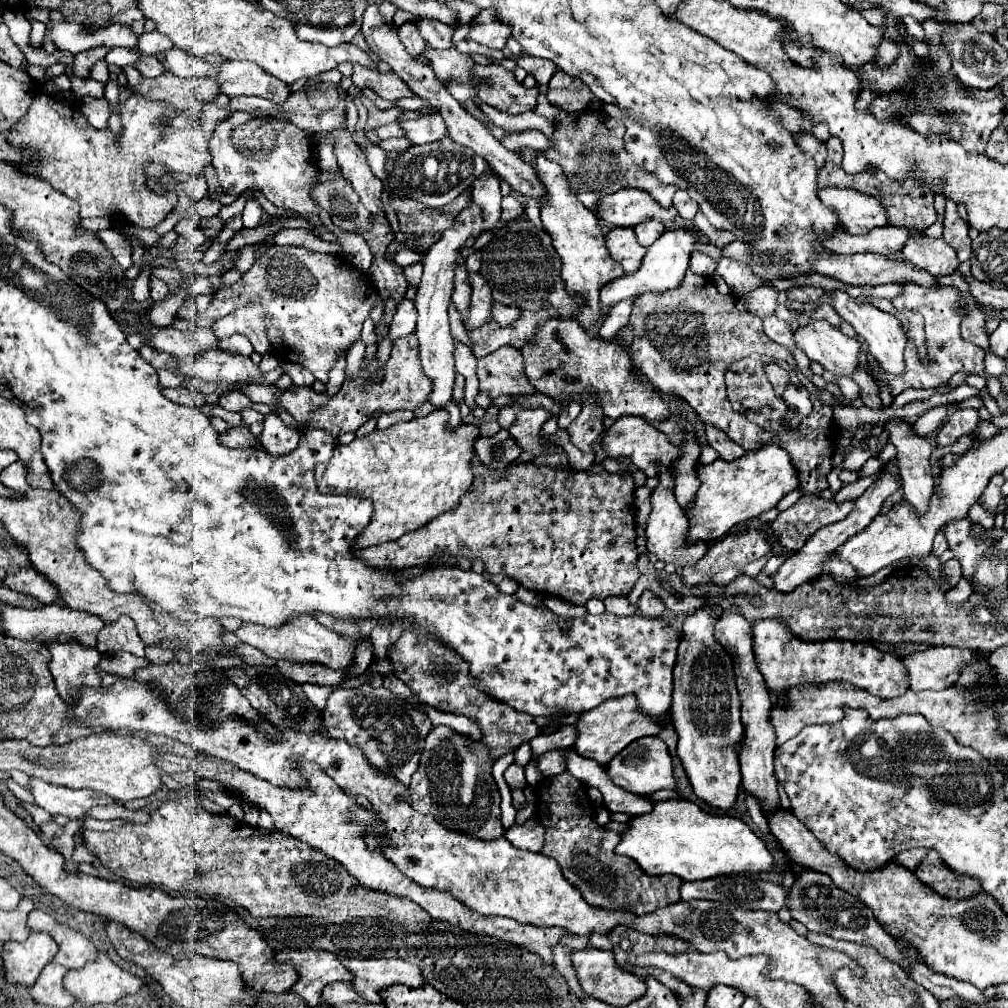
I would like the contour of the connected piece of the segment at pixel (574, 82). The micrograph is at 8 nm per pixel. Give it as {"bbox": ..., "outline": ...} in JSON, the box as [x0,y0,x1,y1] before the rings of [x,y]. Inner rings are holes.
{"bbox":[548,69,580,89],"outline":[[[558,69],[558,71],[552,75],[552,79],[550,79],[550,83],[548,83],[548,89],[558,89],[558,87],[578,87],[578,85],[580,85],[578,79],[574,79],[574,77],[566,75],[562,69]]]}

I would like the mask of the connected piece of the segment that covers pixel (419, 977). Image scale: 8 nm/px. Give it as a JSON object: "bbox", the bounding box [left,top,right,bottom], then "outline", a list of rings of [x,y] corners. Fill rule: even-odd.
{"bbox":[340,957,426,1003],"outline":[[[340,957],[346,969],[354,973],[354,989],[372,1003],[382,1003],[384,987],[408,985],[422,987],[426,979],[422,971],[402,959],[348,959]]]}

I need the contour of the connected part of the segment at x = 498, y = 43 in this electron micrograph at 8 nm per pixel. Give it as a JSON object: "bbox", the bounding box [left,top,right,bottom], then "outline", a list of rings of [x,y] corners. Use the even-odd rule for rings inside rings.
{"bbox":[466,9,510,49],"outline":[[[484,9],[470,21],[470,31],[466,39],[472,39],[490,49],[504,49],[508,37],[510,37],[510,27],[498,23],[494,11]]]}

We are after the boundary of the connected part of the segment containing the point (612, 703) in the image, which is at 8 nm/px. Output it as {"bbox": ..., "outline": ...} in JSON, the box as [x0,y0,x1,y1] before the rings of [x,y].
{"bbox":[574,695,666,765],"outline":[[[624,695],[624,697],[616,697],[610,699],[590,711],[584,711],[580,721],[576,723],[578,729],[578,741],[574,745],[576,753],[588,759],[598,761],[600,765],[608,765],[610,759],[622,751],[622,747],[626,747],[628,743],[640,739],[640,737],[648,737],[648,735],[658,735],[664,729],[666,723],[666,715],[650,715],[646,711],[642,711],[636,695]]]}

